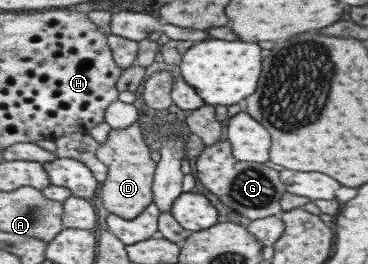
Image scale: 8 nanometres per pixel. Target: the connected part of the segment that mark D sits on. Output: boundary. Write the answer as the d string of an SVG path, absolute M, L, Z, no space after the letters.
M138 119L125 129L111 129L104 143L95 151L95 157L107 168L105 181L100 184L101 203L113 215L121 219L135 219L152 201L151 182L156 163L149 158L149 150L143 143Z

